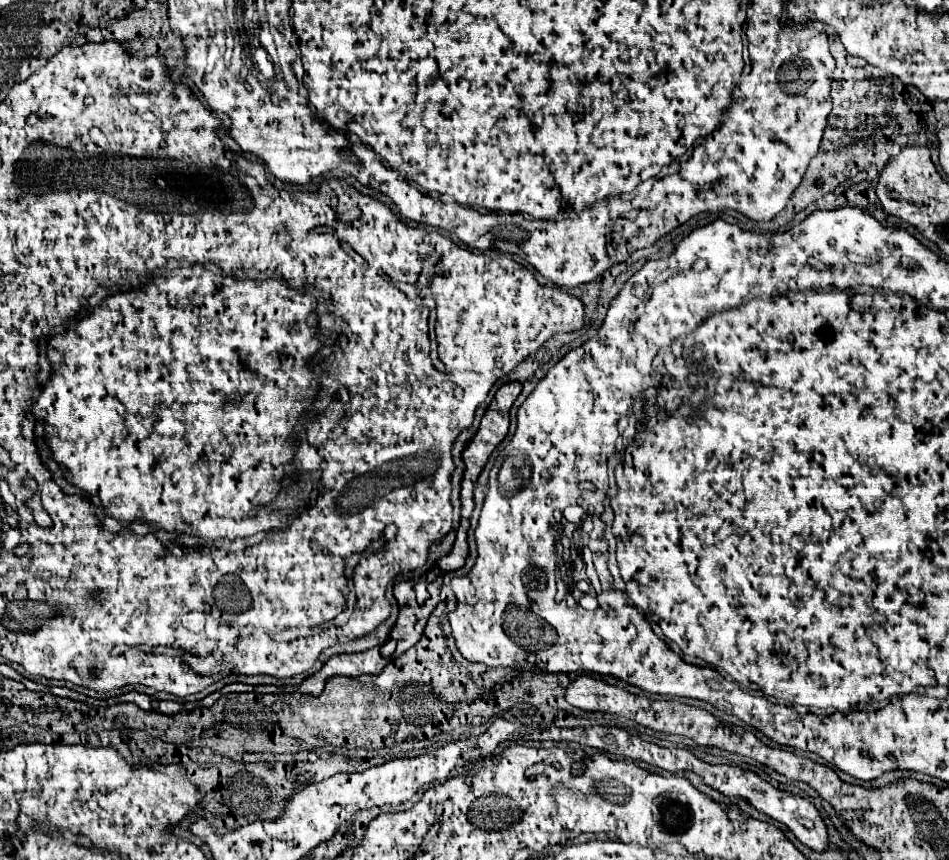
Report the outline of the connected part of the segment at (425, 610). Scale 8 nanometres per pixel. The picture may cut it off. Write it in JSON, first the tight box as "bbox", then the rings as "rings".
{"bbox":[389,581,439,655],"rings":[[[397,581],[393,587],[393,595],[399,605],[399,617],[395,627],[389,633],[389,639],[397,643],[395,651],[399,651],[401,655],[409,649],[407,643],[415,645],[421,639],[425,623],[431,611],[435,609],[435,605],[439,603],[439,581],[429,585],[429,599],[425,603],[415,601],[413,581]]]}

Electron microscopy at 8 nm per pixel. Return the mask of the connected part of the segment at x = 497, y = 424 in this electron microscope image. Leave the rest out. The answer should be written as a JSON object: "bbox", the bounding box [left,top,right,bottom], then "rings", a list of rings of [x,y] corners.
{"bbox":[461,381,521,517],"rings":[[[509,381],[503,387],[497,389],[491,405],[487,407],[479,431],[473,435],[473,439],[467,443],[467,447],[463,449],[463,463],[465,463],[465,471],[463,471],[463,481],[461,481],[461,517],[471,517],[473,513],[473,485],[481,473],[481,469],[485,467],[489,455],[495,451],[495,447],[505,439],[507,429],[509,429],[509,409],[513,405],[513,401],[517,399],[517,395],[521,393],[521,383],[519,381]]]}

